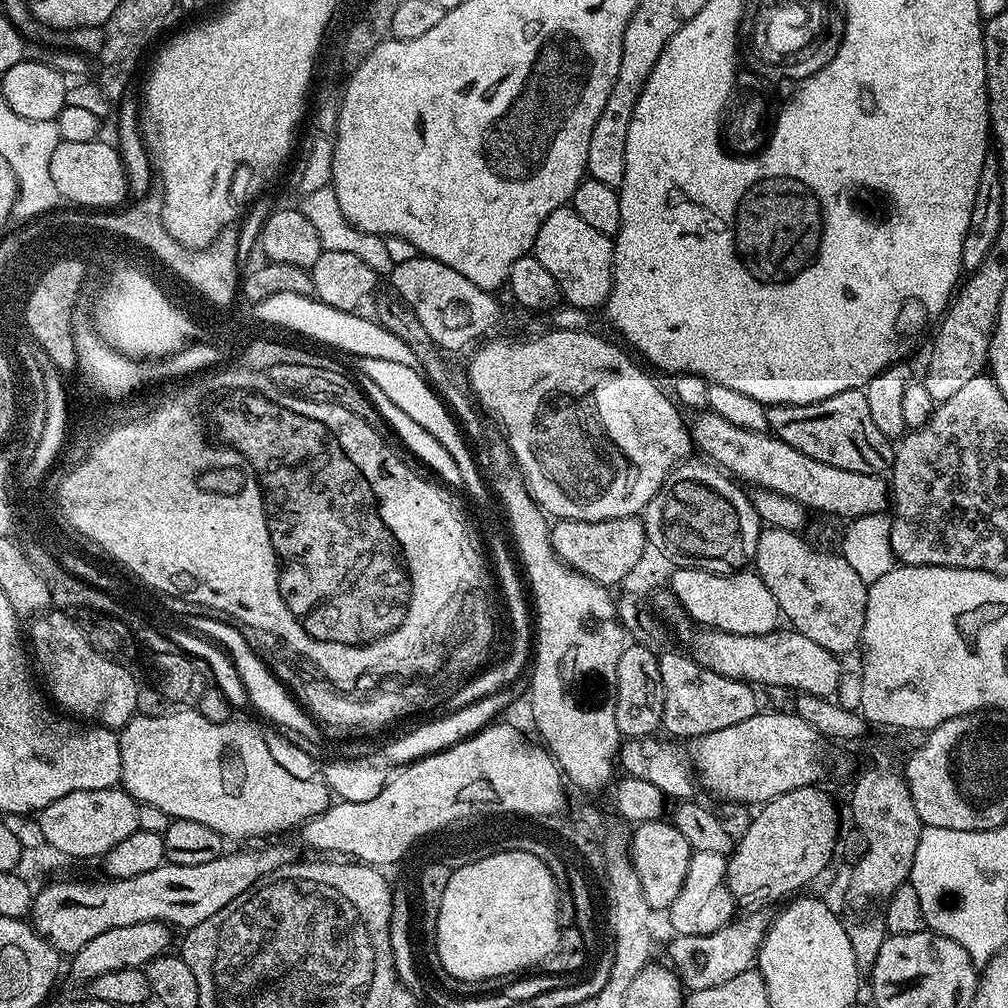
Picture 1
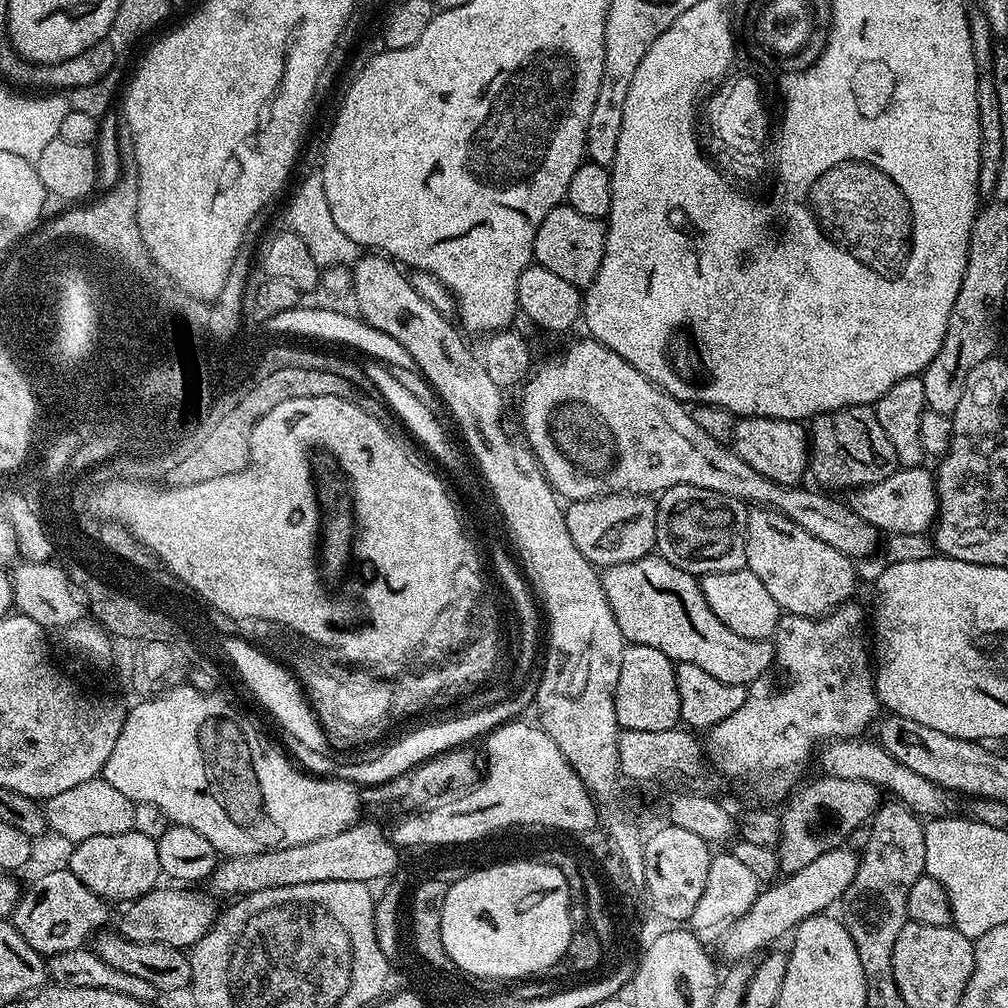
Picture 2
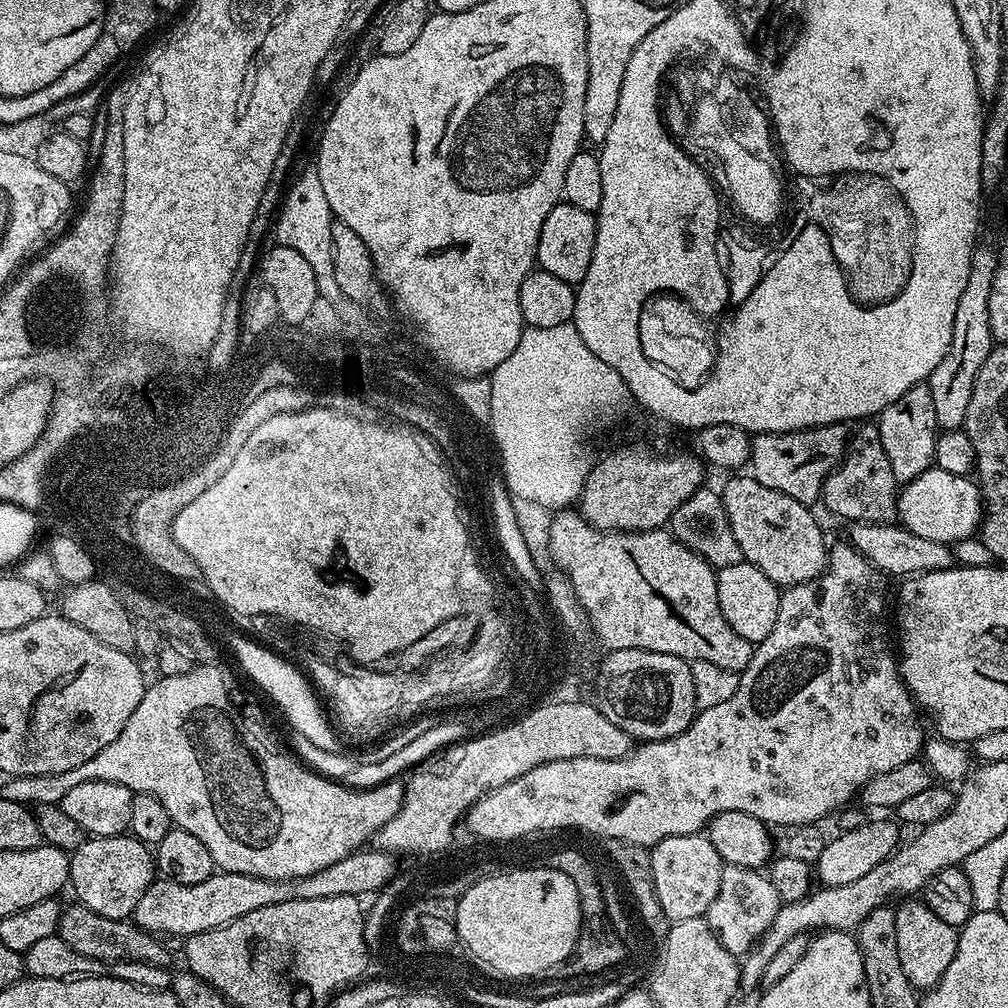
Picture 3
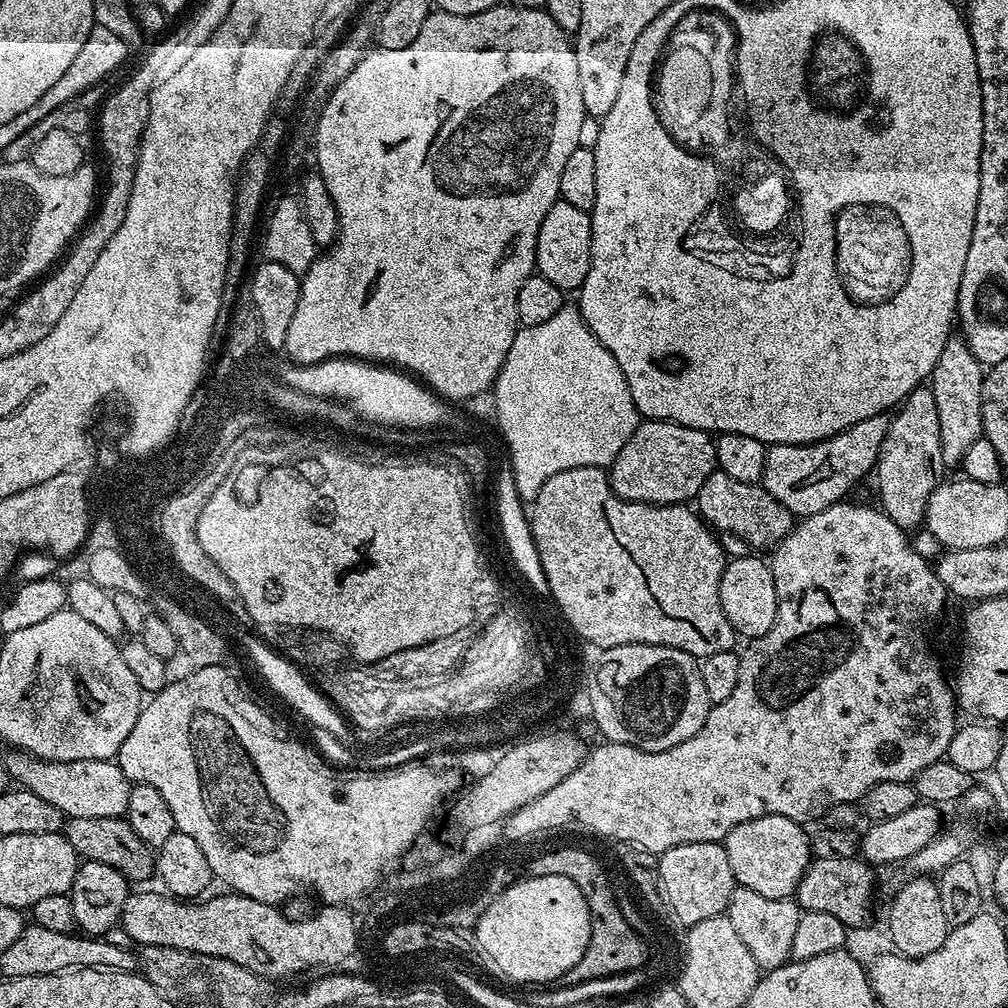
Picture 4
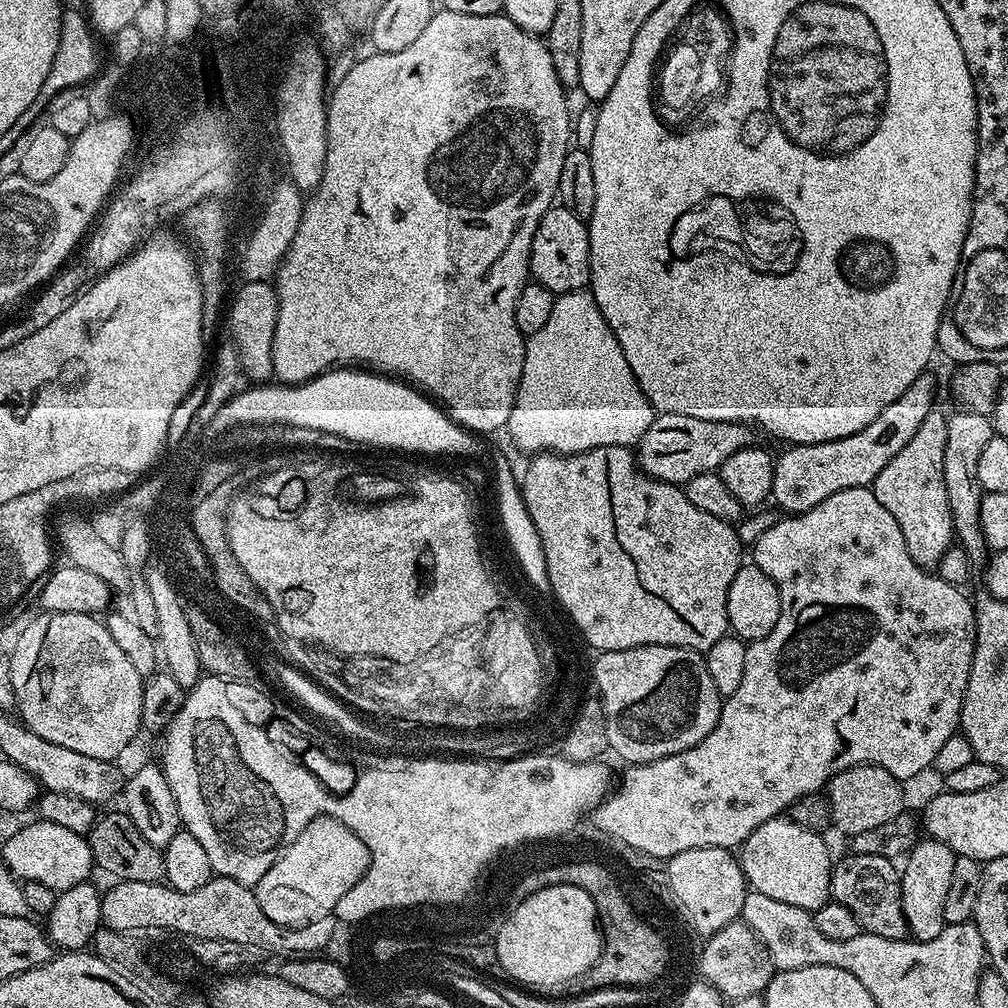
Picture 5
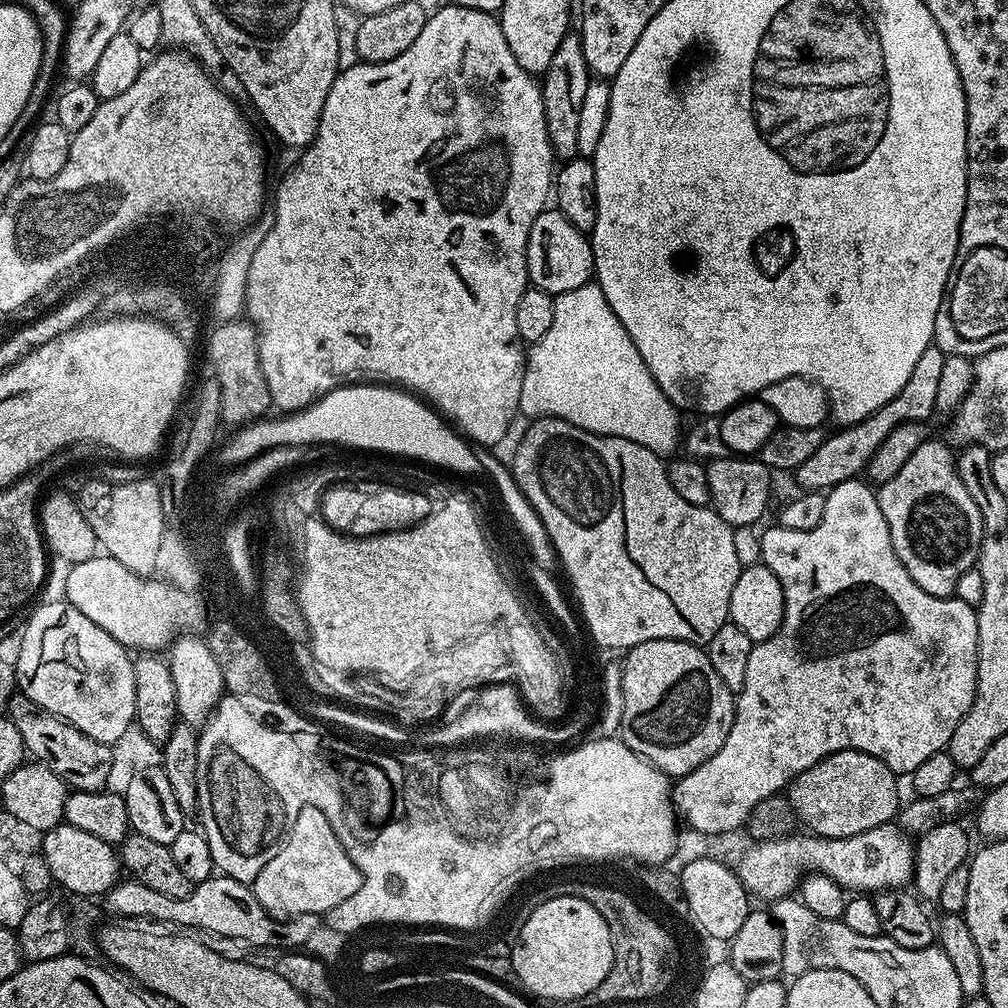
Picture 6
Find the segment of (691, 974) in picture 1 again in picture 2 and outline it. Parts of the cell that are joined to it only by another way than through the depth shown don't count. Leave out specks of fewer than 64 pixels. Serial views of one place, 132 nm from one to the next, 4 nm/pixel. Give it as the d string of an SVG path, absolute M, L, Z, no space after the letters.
M841 846L832 848L826 854L818 854L814 862L806 862L802 870L785 875L775 882L769 883L761 891L760 896L729 926L728 931L722 937L724 944L724 956L728 962L745 961L753 957L752 954L761 951L767 946L772 946L779 936L787 937L802 920L811 916L818 916L829 911L828 908L837 903L843 897L844 891L854 882L854 874L860 865L860 857L855 851Z

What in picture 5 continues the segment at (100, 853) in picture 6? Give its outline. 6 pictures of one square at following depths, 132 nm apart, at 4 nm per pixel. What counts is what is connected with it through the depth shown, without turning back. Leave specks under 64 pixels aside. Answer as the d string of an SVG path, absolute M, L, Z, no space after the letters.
M39 818L33 820L33 824L25 823L19 827L14 836L2 845L2 861L12 875L20 882L42 882L42 886L50 886L57 894L85 883L91 877L88 875L94 872L87 839L74 830L54 826L54 822Z

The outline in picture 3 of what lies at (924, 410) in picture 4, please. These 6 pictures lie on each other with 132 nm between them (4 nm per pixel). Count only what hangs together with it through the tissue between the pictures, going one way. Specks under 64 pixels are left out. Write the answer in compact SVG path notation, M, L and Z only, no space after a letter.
M927 383L906 390L898 402L890 402L890 406L880 412L878 431L882 450L886 450L886 458L890 458L890 470L894 470L894 478L901 485L909 484L918 478L918 474L933 467L938 429L934 418L934 398L930 398Z

